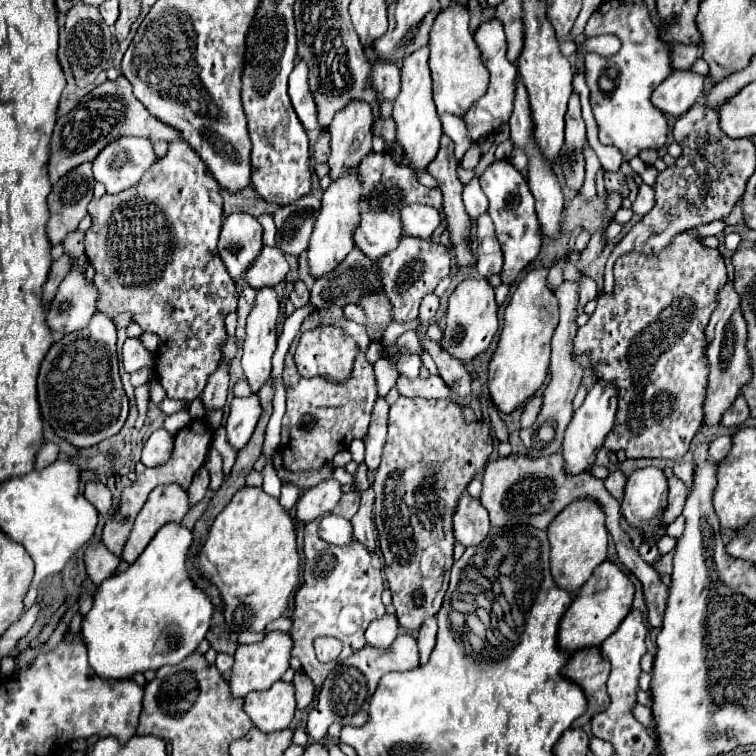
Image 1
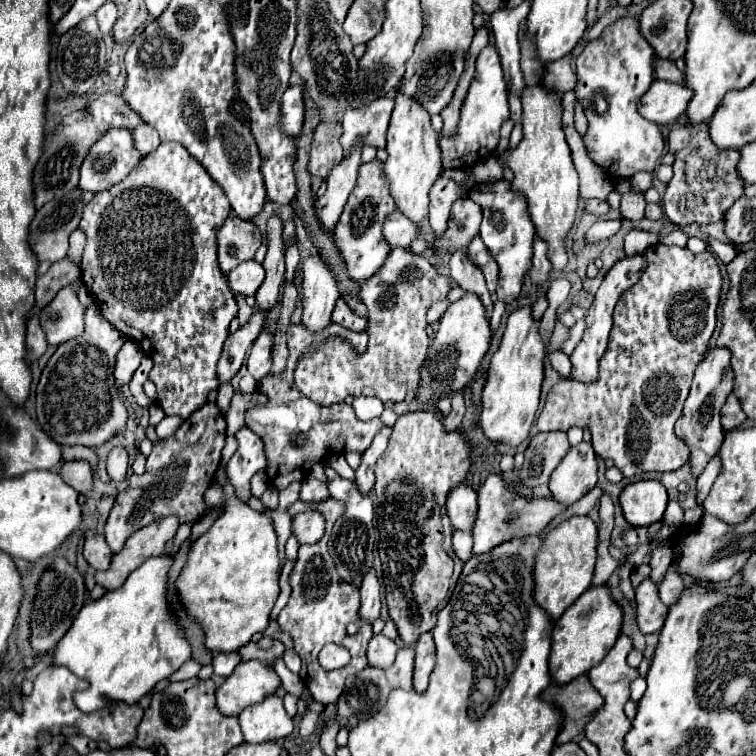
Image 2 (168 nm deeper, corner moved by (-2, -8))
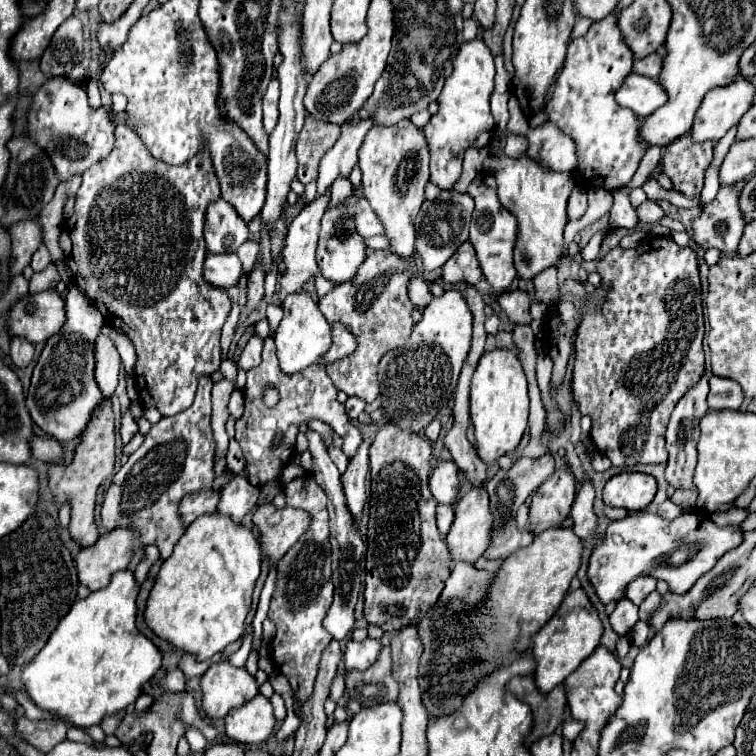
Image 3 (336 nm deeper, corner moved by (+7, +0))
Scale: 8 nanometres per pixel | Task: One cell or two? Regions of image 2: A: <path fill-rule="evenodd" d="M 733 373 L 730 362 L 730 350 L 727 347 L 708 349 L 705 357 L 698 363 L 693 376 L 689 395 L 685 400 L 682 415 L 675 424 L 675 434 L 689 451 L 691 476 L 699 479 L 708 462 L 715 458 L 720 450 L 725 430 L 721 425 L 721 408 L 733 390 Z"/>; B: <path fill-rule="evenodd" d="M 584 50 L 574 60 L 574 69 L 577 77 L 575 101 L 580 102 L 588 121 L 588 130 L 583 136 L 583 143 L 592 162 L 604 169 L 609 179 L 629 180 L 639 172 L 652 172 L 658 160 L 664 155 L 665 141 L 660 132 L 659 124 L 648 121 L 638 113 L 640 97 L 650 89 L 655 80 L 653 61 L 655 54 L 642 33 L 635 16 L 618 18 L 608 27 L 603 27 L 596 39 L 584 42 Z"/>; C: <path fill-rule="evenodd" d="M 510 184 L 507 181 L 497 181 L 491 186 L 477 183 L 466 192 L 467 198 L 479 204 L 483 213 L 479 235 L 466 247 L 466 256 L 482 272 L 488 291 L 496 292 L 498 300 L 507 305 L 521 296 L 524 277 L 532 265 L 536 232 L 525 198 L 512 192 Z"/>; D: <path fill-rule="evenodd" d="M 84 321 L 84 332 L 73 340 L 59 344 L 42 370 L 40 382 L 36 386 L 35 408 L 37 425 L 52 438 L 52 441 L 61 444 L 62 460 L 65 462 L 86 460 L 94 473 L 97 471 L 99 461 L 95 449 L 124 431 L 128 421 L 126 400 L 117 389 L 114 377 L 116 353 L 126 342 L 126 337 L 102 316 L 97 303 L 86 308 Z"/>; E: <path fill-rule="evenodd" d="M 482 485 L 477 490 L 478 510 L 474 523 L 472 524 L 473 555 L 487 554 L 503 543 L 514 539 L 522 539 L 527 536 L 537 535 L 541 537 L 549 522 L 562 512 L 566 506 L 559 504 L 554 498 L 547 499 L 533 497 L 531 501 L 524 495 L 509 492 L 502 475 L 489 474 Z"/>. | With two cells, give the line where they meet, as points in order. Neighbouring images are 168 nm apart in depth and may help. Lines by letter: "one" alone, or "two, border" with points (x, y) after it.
A: one
B: one
C: two, border (479, 235), (498, 268), (496, 291)
D: two, border (61, 445), (64, 443), (78, 443), (94, 449)
E: one

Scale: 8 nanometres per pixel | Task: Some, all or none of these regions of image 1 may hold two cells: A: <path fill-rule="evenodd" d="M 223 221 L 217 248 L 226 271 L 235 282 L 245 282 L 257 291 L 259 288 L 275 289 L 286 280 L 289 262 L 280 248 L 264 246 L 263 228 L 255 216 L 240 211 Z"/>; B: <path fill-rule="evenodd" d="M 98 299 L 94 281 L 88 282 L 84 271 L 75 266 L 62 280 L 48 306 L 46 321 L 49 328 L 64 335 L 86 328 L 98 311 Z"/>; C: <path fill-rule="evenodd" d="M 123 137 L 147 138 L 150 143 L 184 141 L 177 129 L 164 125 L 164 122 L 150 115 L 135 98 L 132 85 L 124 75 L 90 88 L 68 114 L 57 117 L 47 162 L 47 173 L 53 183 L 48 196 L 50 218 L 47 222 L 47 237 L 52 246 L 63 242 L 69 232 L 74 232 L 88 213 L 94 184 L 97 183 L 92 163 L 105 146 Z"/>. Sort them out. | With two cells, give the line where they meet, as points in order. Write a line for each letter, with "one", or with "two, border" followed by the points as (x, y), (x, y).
A: two, border (265, 246), (242, 275), (242, 281)
B: one
C: two, border (92, 162), (85, 161), (80, 165), (75, 165), (53, 183)

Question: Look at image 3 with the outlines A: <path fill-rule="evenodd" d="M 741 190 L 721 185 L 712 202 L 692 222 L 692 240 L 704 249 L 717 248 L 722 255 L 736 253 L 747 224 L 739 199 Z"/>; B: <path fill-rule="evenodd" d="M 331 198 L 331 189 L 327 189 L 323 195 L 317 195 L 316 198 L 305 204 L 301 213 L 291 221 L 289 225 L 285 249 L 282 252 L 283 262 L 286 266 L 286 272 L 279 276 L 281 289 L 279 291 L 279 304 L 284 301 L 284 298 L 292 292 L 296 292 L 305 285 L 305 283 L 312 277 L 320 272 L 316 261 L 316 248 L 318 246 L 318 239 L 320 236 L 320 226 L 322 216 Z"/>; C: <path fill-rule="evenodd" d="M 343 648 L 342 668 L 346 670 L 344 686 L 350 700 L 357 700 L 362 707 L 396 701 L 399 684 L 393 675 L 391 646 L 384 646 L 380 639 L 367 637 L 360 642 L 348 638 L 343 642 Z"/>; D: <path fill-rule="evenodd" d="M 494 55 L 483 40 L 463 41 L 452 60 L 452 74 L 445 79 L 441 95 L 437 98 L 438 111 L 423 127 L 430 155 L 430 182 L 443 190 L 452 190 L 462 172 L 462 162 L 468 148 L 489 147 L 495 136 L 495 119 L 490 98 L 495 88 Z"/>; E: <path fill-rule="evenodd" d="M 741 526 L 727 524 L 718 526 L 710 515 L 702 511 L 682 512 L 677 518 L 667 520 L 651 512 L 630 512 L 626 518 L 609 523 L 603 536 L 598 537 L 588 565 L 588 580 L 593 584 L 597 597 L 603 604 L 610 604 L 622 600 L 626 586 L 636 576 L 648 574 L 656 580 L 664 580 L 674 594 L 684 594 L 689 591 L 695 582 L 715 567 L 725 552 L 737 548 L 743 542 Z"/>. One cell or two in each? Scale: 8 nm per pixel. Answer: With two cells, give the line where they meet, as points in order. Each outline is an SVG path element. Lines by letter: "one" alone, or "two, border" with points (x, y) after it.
A: one
B: one
C: two, border (384, 646), (376, 660), (365, 669), (352, 668), (346, 671)
D: one
E: one

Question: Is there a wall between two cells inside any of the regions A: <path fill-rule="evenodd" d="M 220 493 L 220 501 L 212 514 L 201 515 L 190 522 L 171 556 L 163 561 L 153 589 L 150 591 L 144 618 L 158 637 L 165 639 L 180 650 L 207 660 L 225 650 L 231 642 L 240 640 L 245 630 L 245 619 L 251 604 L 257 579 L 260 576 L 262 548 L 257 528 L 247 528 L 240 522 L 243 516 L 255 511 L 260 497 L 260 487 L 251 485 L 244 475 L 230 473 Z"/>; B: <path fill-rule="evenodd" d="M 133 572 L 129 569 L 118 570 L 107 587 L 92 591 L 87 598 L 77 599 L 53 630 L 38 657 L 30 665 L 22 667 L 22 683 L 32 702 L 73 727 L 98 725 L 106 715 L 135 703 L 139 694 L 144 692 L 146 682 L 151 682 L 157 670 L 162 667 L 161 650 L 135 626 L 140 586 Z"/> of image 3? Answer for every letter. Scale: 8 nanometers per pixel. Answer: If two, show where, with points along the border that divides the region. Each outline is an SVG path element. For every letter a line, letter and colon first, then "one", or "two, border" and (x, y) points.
A: two, border (214, 510), (232, 517), (239, 523)
B: one

